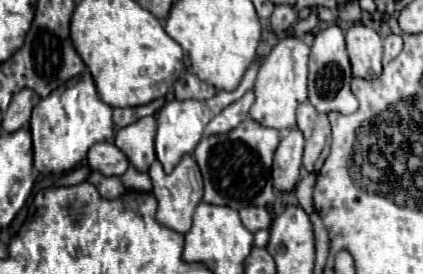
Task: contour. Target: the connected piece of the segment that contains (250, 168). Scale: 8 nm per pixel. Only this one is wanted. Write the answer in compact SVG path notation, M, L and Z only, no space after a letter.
M245 117L245 121L241 121L229 133L203 137L193 153L205 181L203 201L211 205L227 205L237 211L249 205L257 207L271 205L275 201L271 185L271 163L277 145L279 145L279 131L263 127L251 117Z

